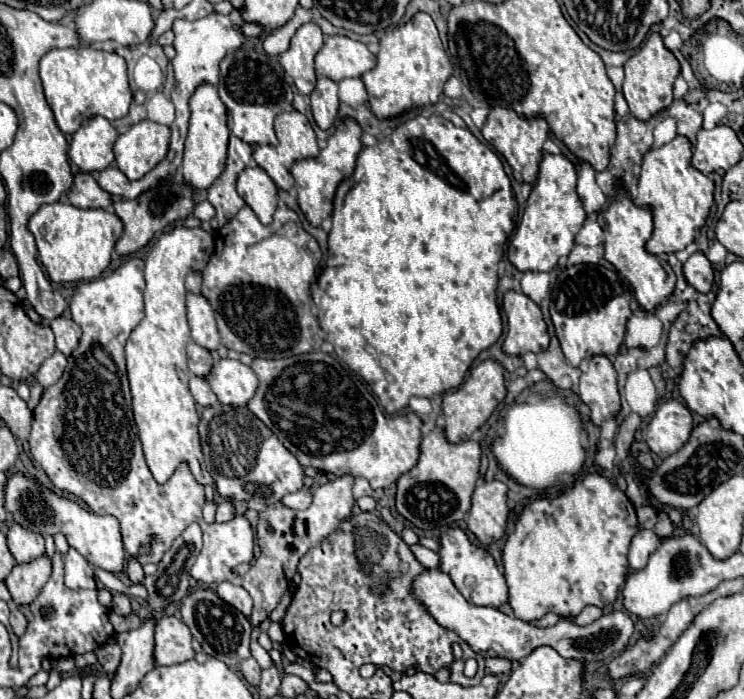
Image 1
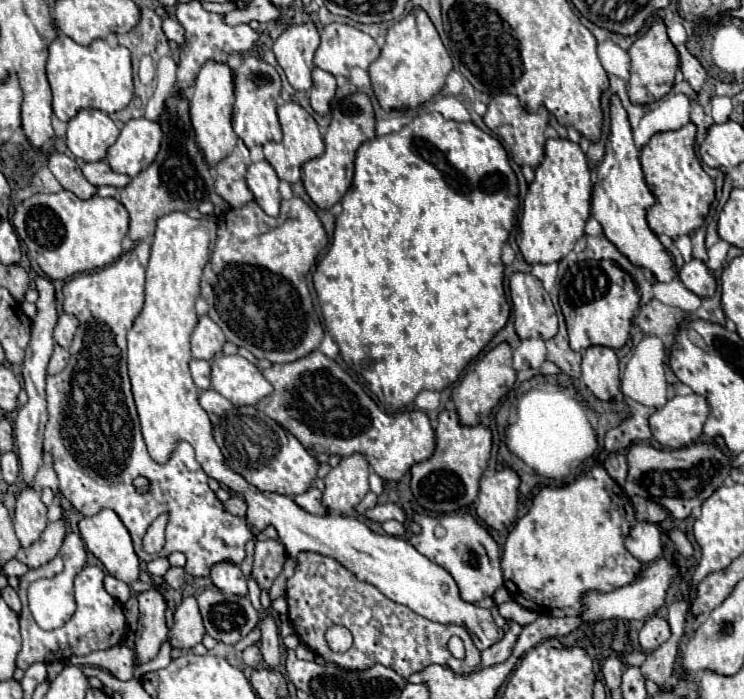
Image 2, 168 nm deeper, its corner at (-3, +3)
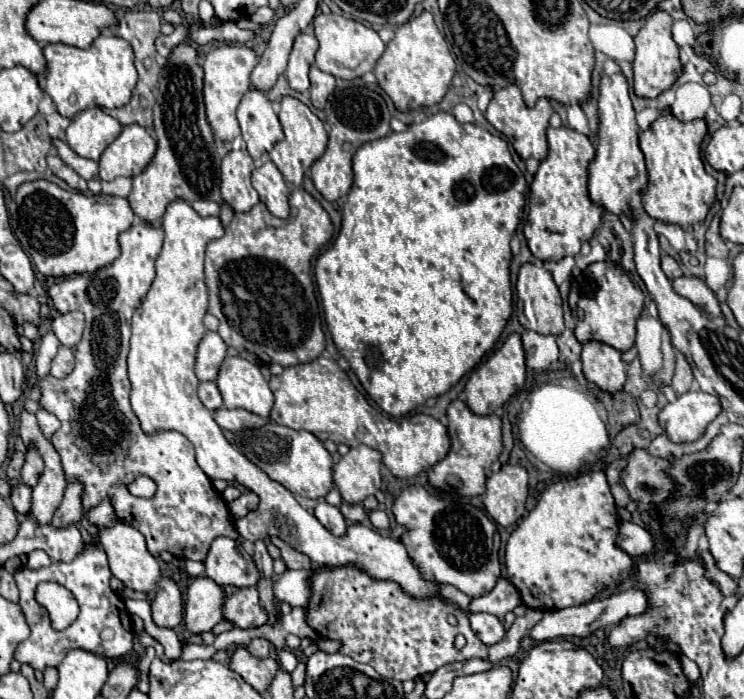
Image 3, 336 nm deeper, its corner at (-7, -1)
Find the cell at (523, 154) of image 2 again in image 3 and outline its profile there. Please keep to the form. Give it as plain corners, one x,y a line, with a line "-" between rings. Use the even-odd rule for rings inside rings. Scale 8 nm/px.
508,85
508,87
502,87
498,91
494,91
494,97
486,109
486,119
506,137
510,139
512,147
516,149
516,153
522,157
522,159
538,159
542,161
548,153
548,141
546,141
546,129
548,129
548,121
550,121
550,115
552,115
552,105
548,99
538,99
536,105
532,109
528,109
522,101
522,93
516,85

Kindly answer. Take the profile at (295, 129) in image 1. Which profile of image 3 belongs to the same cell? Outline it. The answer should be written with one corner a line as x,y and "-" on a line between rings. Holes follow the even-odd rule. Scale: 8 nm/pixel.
284,97
280,103
280,113
278,119
282,123
284,129
284,141
276,143
270,151
270,159
274,161
274,165
280,169
280,173
284,175
286,183
292,183
296,187
302,185
304,173
308,171
308,167
324,153
326,143
328,143
328,133
324,129
324,123
310,111
310,107
306,107
302,101
294,99
294,97

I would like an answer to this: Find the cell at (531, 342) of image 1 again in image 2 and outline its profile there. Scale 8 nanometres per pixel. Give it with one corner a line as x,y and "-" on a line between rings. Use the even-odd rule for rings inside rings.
532,275
510,277
514,327
520,339
552,339
558,333
558,319
550,295

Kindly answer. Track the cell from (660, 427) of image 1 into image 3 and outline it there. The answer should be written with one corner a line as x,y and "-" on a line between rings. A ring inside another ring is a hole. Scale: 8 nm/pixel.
686,391
674,403
668,403
658,419
664,433
674,441
696,441
720,413
718,395
704,391

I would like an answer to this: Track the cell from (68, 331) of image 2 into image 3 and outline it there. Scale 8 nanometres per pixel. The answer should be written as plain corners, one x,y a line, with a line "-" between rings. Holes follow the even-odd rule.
80,311
56,315
52,321
52,331
62,345
74,347
84,331
84,315

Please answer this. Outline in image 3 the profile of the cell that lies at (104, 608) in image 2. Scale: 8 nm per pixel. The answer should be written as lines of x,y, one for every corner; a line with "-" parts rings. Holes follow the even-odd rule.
84,545
84,549
70,563
58,561
58,563
52,563
48,567
36,569
36,571
28,569
28,567
20,567
14,573
14,579
16,579
18,591
20,591
18,605
30,627
30,637
26,641
18,643
14,659
20,663
32,665
32,669
44,671
46,667
58,667
70,649
88,649
88,651
100,653
108,659
120,659
120,657
124,657
124,653
130,653
132,645
134,645
134,629
130,623
130,613
128,613
122,597
110,589
110,577
112,577
112,573
110,573
110,567
106,561
106,553
96,545
-
42,581
52,581
52,583
64,585
76,597
76,601
80,605
78,619
64,631
52,629
48,611
42,605
38,605
38,601
34,597
36,587

